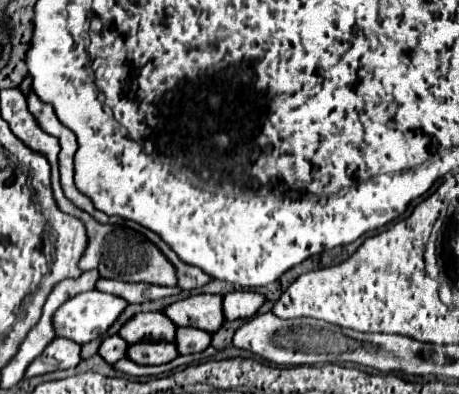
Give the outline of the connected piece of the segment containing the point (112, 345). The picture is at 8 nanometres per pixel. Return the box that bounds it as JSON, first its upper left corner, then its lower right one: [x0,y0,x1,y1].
[99,335,129,363]

